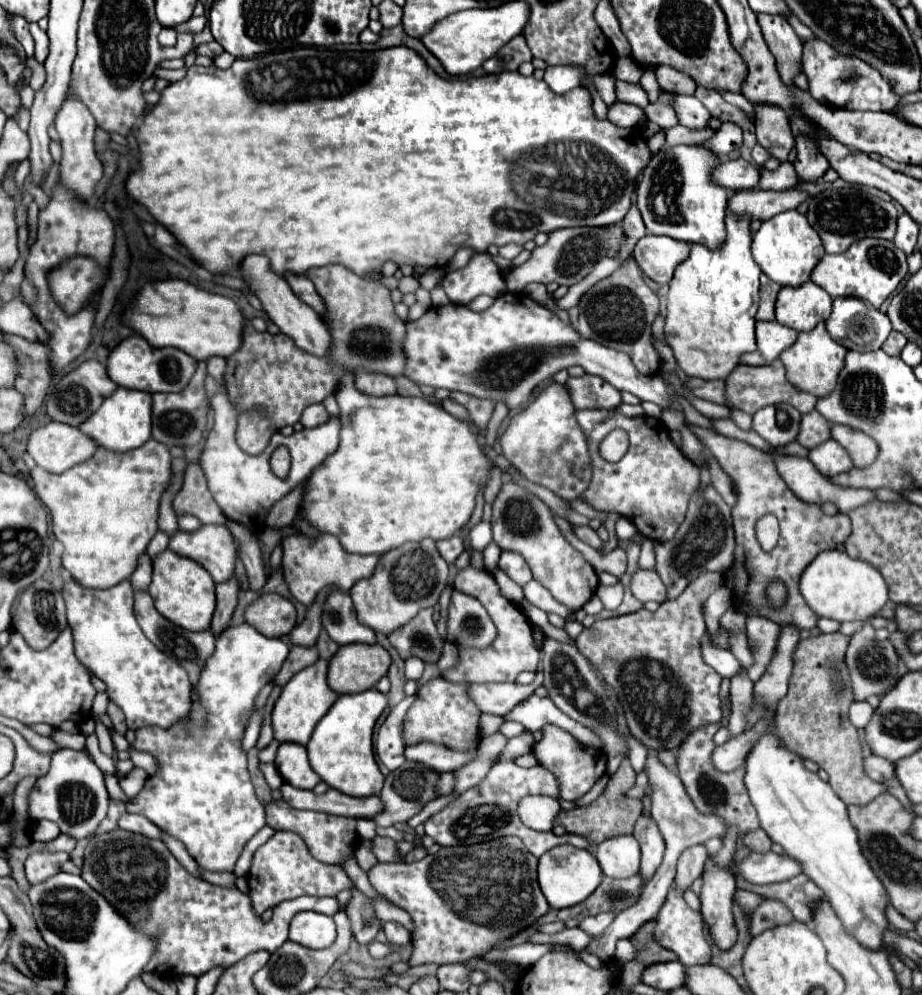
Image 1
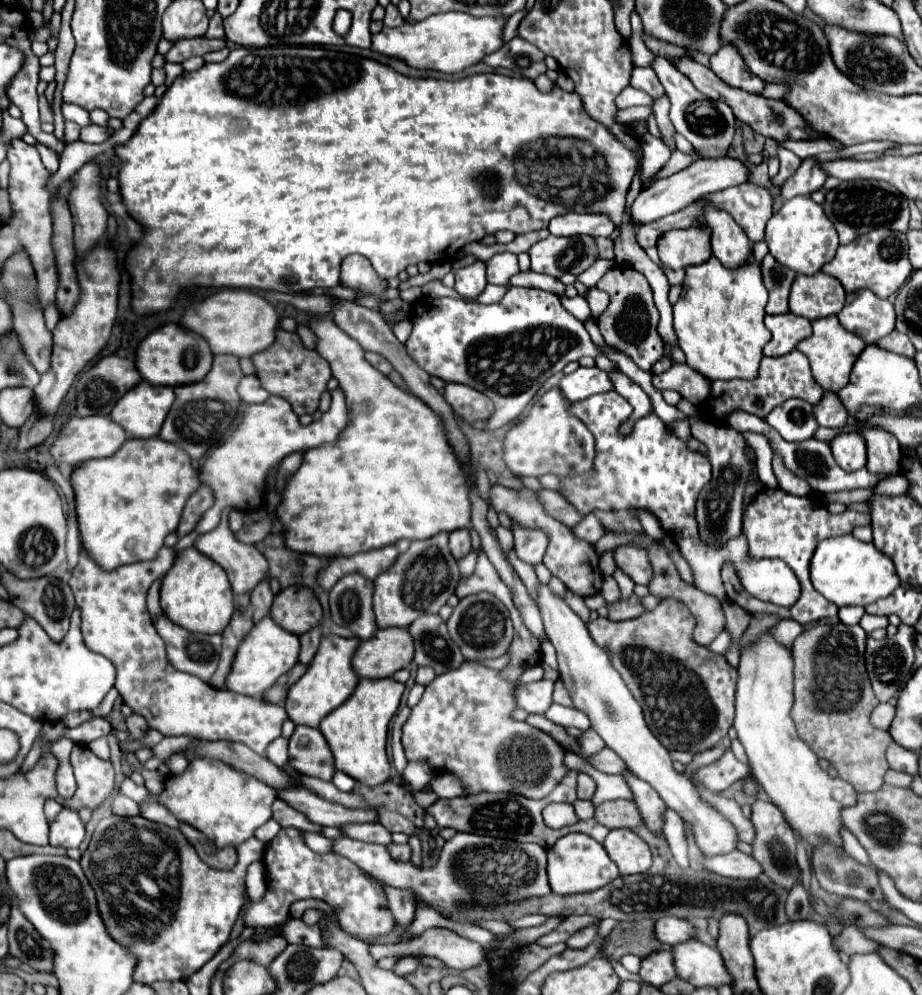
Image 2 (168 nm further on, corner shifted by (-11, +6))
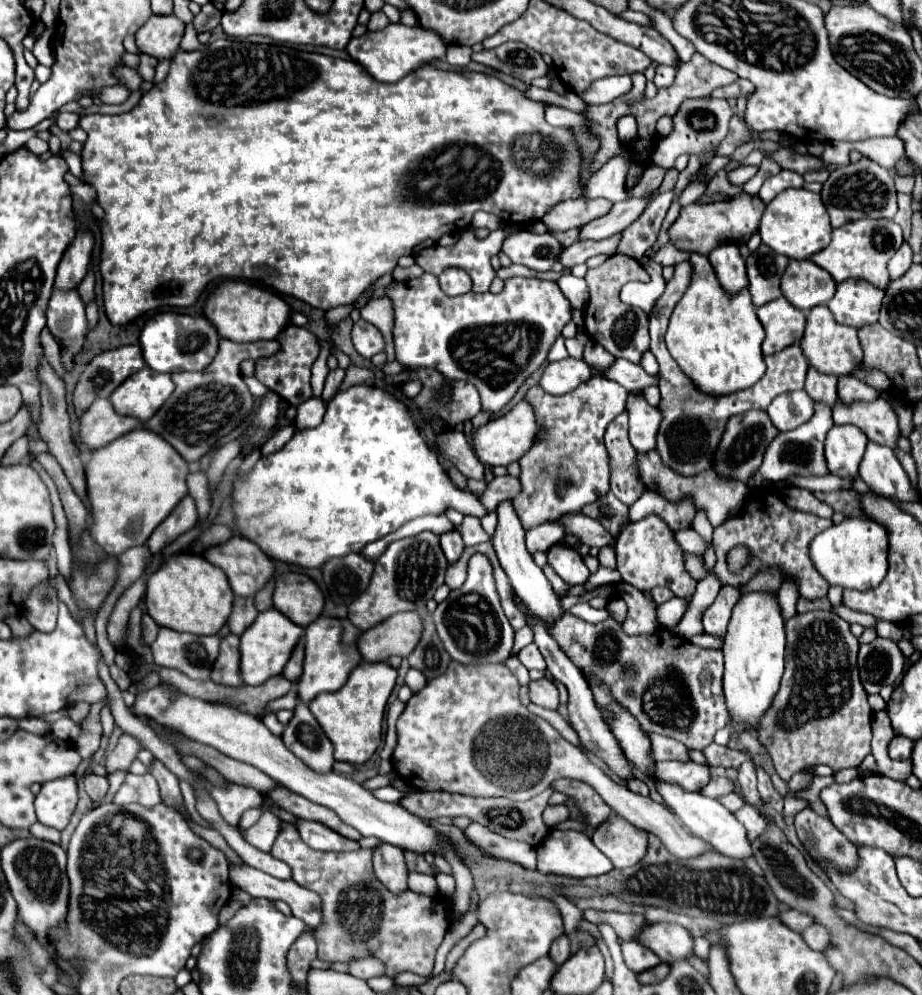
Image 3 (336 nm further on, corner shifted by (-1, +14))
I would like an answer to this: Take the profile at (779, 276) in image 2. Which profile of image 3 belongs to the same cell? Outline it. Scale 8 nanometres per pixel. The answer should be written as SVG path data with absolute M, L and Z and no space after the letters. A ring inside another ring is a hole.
M760 244L758 250L746 258L748 288L752 292L752 302L756 308L782 296L780 278L788 262L790 260L786 260L786 256L778 256L776 252L770 252L766 244Z

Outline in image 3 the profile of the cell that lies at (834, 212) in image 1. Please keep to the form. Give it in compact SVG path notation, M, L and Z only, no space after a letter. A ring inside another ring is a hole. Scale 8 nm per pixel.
M862 158L860 162L832 170L830 178L824 182L820 196L822 196L822 202L828 210L828 214L830 214L832 228L840 228L850 220L862 220L862 218L888 218L888 220L892 220L898 212L892 172L882 168L880 164L872 162L870 158Z

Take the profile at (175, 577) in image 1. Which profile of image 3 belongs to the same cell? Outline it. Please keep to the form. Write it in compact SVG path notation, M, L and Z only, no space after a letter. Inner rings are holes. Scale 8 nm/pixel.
M176 552L172 554L148 580L146 588L146 606L148 614L160 626L174 628L178 632L190 634L218 634L224 622L230 616L232 608L232 588L228 584L226 574L214 564L206 562L196 552Z

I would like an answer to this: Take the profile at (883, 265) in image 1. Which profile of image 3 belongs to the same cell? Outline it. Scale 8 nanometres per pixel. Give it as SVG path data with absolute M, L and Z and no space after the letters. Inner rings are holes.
M858 220L844 224L842 228L836 228L832 232L832 242L818 254L812 256L812 262L816 262L820 268L838 274L832 274L836 282L844 282L848 278L862 278L874 284L876 288L886 288L890 282L888 274L888 260L896 254L896 250L902 246L902 228L892 220Z

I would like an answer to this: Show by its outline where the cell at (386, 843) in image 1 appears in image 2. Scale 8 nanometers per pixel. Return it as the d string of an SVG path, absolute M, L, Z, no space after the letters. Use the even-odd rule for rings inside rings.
M344 824L340 826L342 834L348 838L356 838L362 842L374 842L374 844L384 844L388 846L392 840L392 834L380 824Z

